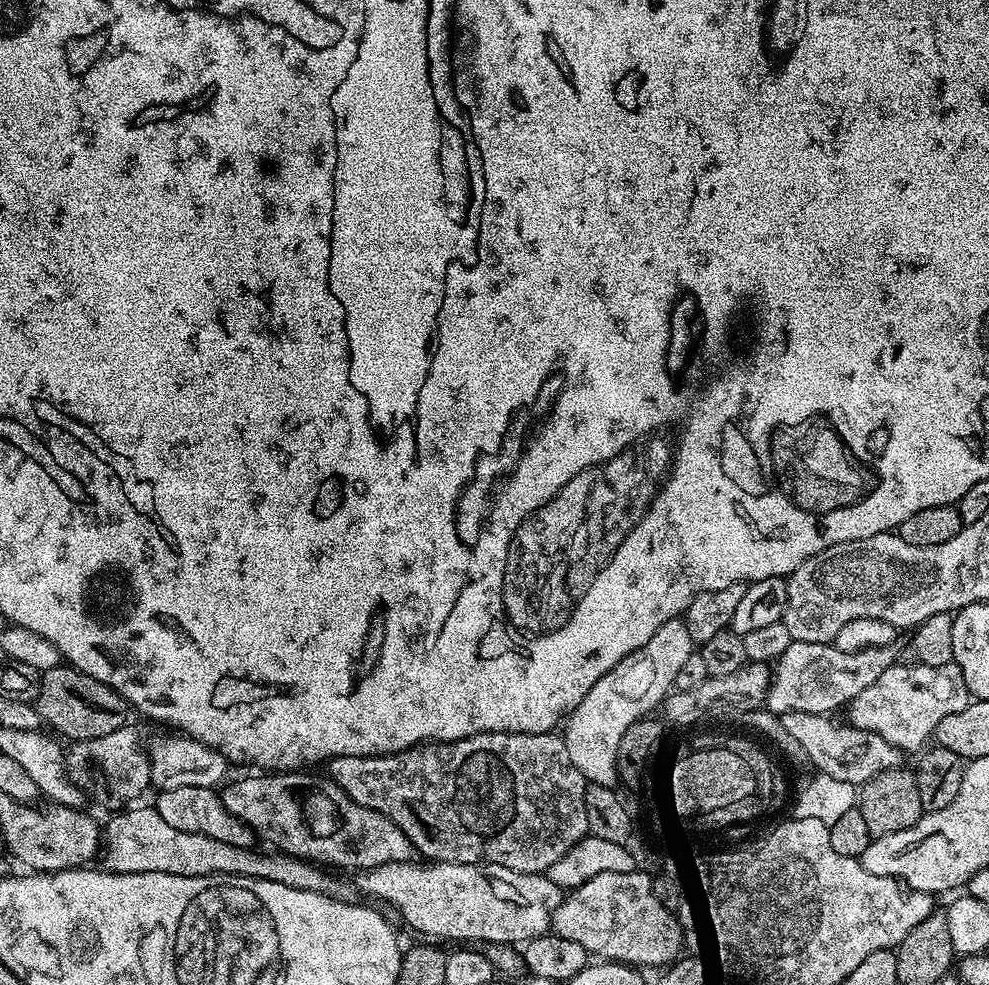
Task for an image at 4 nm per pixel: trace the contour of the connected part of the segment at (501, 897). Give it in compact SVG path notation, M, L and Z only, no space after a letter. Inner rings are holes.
M412 863L367 869L355 877L354 884L366 895L397 908L414 931L436 942L473 940L476 946L523 945L551 929L552 915L562 899L562 890L544 874L515 872L497 864Z

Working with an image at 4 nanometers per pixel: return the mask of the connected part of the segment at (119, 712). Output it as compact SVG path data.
M71 666L46 670L41 675L40 692L36 695L34 707L40 715L41 725L47 726L57 737L68 739L68 742L102 738L129 723L130 706L113 688Z

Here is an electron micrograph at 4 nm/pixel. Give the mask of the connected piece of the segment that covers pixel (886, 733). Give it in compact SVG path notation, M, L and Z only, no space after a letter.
M954 662L944 666L921 663L900 666L895 663L878 677L878 682L866 686L866 690L862 690L862 694L847 705L846 713L851 727L878 734L890 742L890 746L911 754L919 753L928 744L927 740L935 737L938 722L942 722L946 714L958 714L958 710L966 710L968 703L970 693L966 678L962 678L962 670Z

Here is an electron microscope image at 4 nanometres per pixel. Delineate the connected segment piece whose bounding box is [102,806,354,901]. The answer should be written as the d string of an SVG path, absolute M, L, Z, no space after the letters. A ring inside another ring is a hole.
M132 806L120 810L109 824L102 828L102 864L103 871L138 874L139 872L161 872L175 876L241 876L258 878L266 882L278 882L281 886L290 886L294 890L310 890L333 900L353 899L354 888L344 880L335 880L327 876L323 867L296 856L285 856L279 850L256 852L253 847L230 846L230 842L218 842L206 834L186 834L178 830L158 814L155 807L140 808Z

